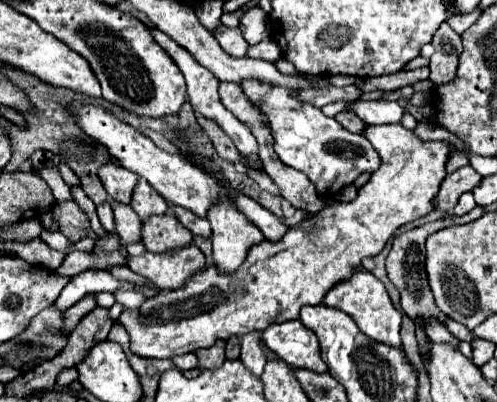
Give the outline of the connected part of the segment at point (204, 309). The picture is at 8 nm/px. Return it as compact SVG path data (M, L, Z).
M400 123L394 125L372 125L364 129L364 137L374 145L382 157L382 165L372 173L370 181L358 191L358 197L350 203L332 203L324 207L314 217L306 219L300 227L292 227L278 243L262 241L248 251L244 265L234 273L220 273L214 265L196 273L182 289L160 291L158 295L144 301L138 315L136 311L122 313L118 323L122 323L130 333L130 349L140 357L158 357L168 359L174 355L190 353L202 347L210 347L214 339L230 339L232 335L244 335L252 331L264 331L274 323L284 323L298 319L298 313L304 305L322 303L324 295L332 285L348 279L354 267L364 259L380 253L386 241L394 235L404 223L416 221L430 213L432 199L440 189L442 179L446 177L446 159L450 145L446 141L422 141L412 131L404 129Z

